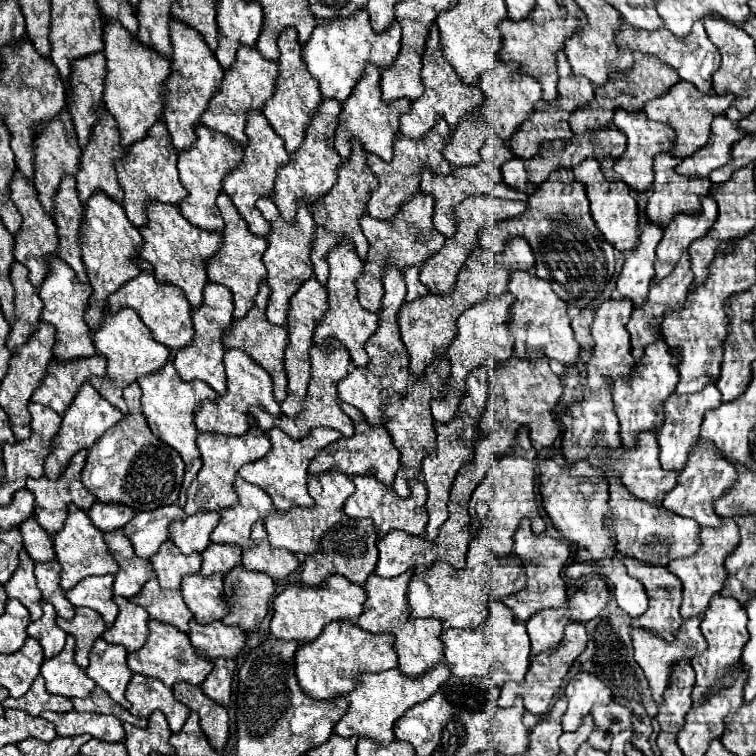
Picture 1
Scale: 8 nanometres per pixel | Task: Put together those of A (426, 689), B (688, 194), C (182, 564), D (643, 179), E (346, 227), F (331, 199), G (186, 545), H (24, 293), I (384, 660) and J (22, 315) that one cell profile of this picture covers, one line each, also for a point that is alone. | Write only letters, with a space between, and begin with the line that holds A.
A
B
C
D
E F
G
H J
I

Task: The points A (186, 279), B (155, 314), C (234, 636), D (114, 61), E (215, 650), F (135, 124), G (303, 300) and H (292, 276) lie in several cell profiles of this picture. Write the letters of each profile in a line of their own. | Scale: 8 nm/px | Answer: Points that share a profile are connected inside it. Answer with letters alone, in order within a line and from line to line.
A
B
C E
D F
G
H

